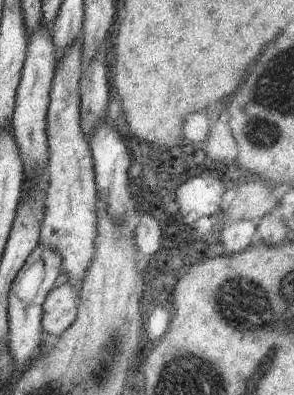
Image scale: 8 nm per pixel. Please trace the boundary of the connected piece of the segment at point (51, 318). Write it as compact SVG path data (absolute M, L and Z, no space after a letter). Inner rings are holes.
M65 283L53 288L43 304L42 326L44 331L59 337L77 319L79 291Z

